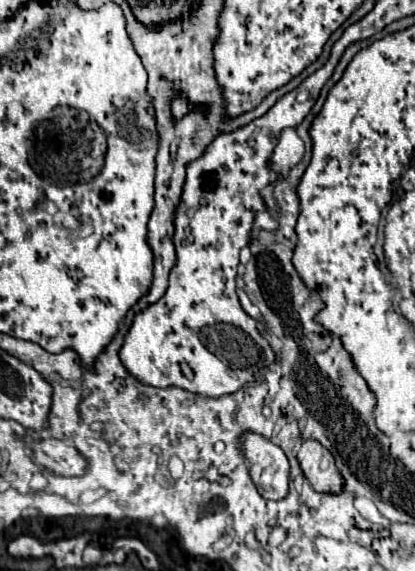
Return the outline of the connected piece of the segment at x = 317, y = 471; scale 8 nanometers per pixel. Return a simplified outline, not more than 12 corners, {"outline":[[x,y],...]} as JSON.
{"outline":[[303,442],[297,458],[317,492],[341,492],[333,454]]}

